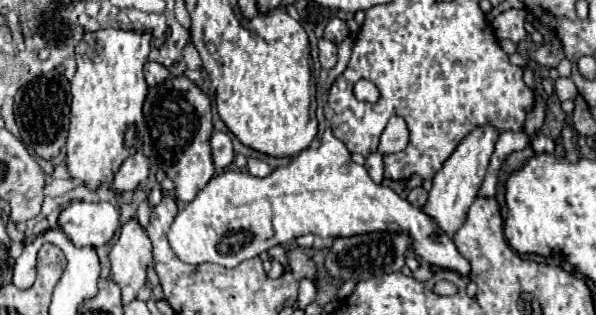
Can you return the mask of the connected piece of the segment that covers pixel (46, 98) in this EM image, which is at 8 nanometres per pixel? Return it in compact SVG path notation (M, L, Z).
M62 74L38 76L20 90L20 102L16 106L16 124L20 138L28 150L34 148L36 156L62 164L66 160L66 136L70 124L70 82Z

